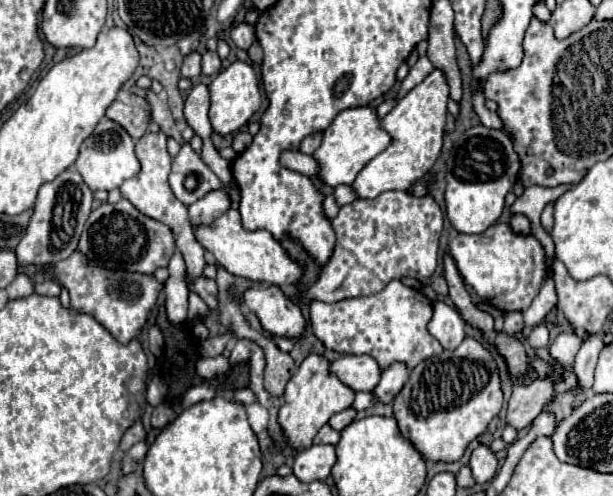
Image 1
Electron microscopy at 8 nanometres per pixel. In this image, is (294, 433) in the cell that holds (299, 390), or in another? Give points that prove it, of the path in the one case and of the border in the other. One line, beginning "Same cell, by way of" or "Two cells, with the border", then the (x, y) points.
Same cell, by way of (297, 411)

